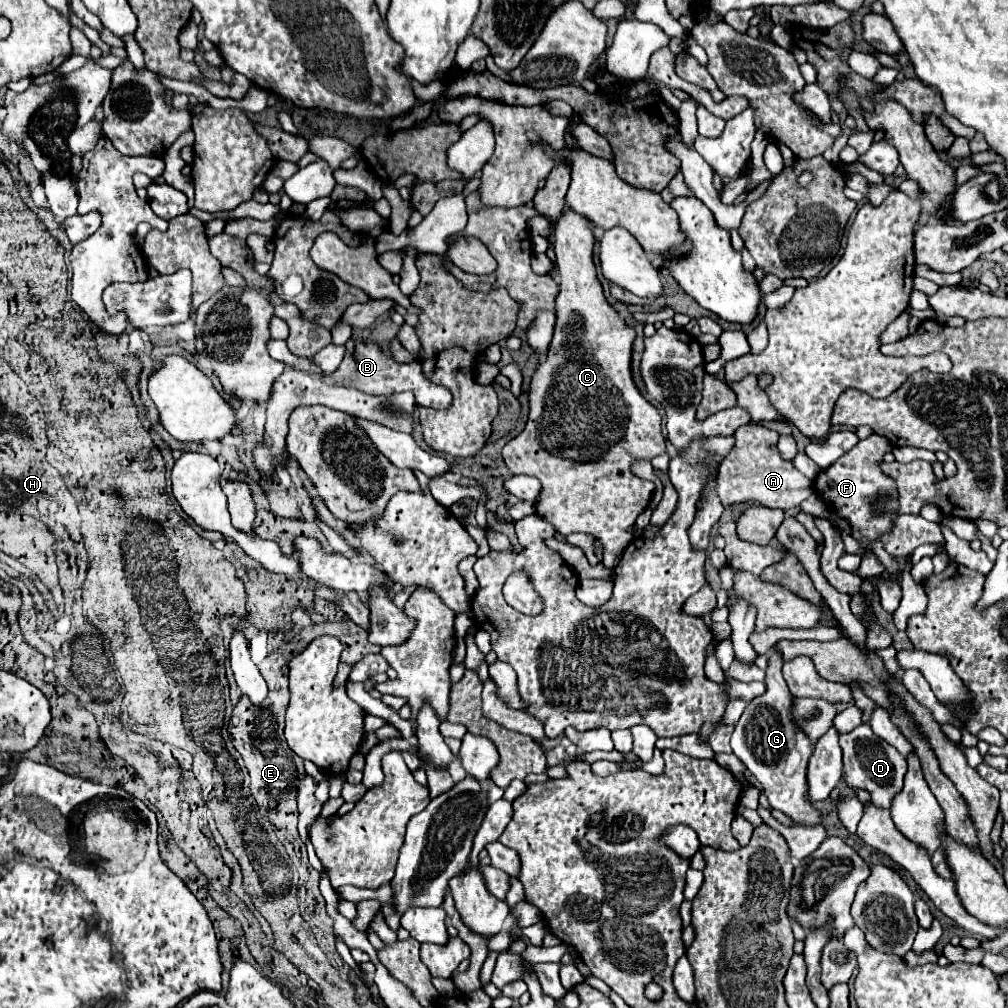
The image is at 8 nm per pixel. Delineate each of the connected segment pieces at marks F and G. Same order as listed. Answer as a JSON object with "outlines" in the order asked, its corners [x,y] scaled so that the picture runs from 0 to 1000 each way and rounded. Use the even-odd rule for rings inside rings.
{"outlines":[[[[865,431],[859,437],[853,437],[841,450],[837,450],[825,462],[815,466],[808,476],[812,492],[835,516],[841,518],[845,534],[853,540],[859,550],[865,550],[861,538],[869,538],[879,528],[883,528],[887,514],[891,512],[891,482],[873,464],[873,460],[877,458],[877,450],[883,446],[885,442],[877,433]]],[[[766,643],[760,663],[760,687],[752,690],[752,694],[744,694],[744,698],[738,702],[724,740],[726,746],[746,764],[750,774],[756,778],[758,788],[766,802],[778,806],[782,812],[786,812],[788,817],[794,819],[812,819],[815,813],[815,808],[806,800],[802,792],[802,778],[800,778],[800,760],[802,752],[806,748],[806,736],[802,730],[788,718],[788,712],[784,710],[784,702],[788,698],[788,690],[784,688],[778,671],[776,671],[776,649]]]]}

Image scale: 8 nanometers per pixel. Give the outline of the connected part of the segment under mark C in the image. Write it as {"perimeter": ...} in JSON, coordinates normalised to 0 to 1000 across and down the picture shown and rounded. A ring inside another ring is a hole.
{"perimeter":[[[563,206],[550,222],[550,248],[556,274],[556,290],[552,294],[552,323],[550,337],[542,349],[540,359],[534,361],[528,383],[526,383],[526,415],[522,425],[506,437],[498,454],[508,470],[530,472],[538,478],[538,490],[532,500],[532,510],[546,518],[552,528],[567,530],[579,528],[587,530],[599,542],[599,562],[609,563],[621,542],[627,538],[627,522],[643,504],[645,492],[649,488],[649,478],[633,474],[625,462],[629,456],[647,456],[661,448],[661,438],[655,427],[653,407],[633,389],[625,371],[625,353],[629,327],[613,313],[607,302],[601,298],[597,280],[591,272],[589,262],[589,242],[591,234],[585,218],[581,214]],[[583,405],[591,411],[591,419],[579,417],[577,407]]]}

